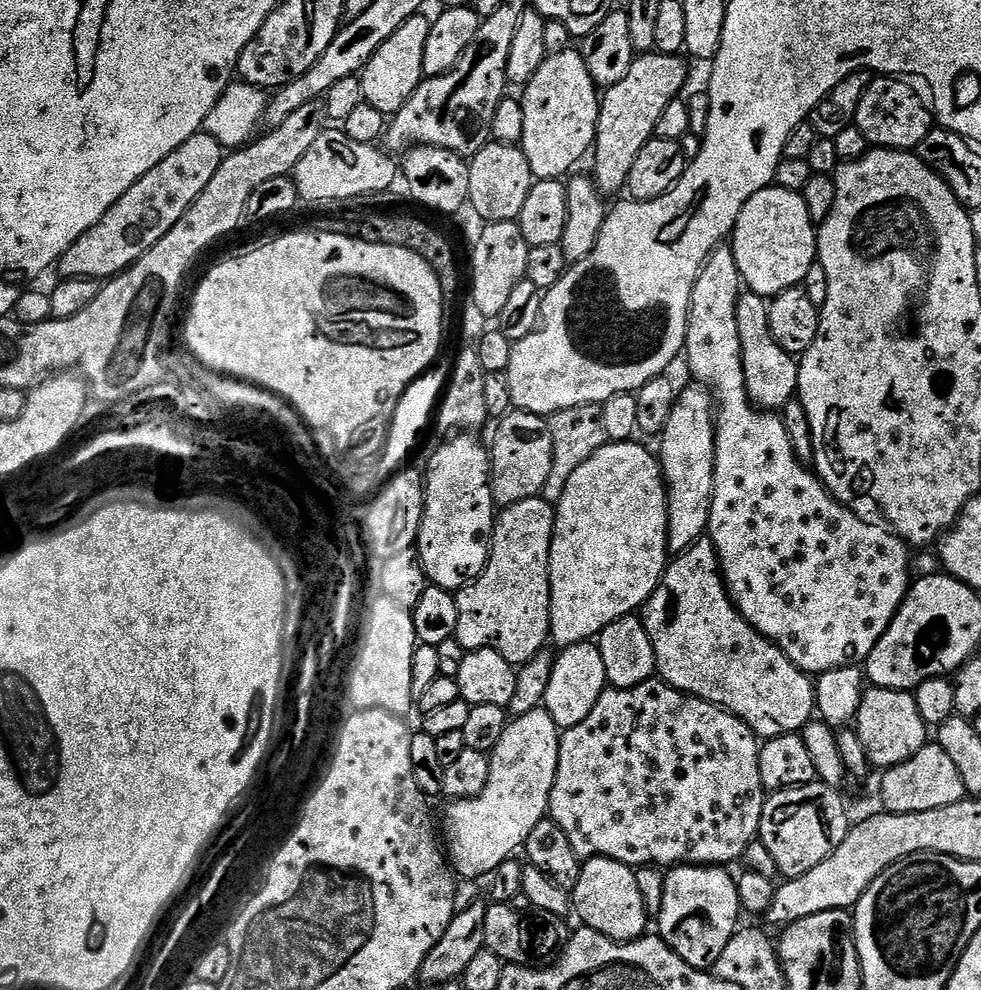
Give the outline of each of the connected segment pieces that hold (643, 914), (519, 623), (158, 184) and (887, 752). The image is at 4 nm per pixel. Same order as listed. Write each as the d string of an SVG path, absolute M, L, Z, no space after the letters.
M596 856L581 863L578 882L570 890L570 904L580 915L585 929L602 934L611 940L627 942L638 940L645 935L644 928L650 923L642 894L638 891L638 878L629 865L611 860L605 856Z
M542 495L511 504L497 515L488 565L478 579L455 593L458 626L454 638L465 650L489 648L517 666L545 651L552 630L548 563L555 525L555 507Z
M201 130L186 138L186 142L182 142L174 154L166 154L154 170L146 170L146 174L142 174L142 178L138 178L138 182L134 182L134 186L130 186L130 190L126 190L126 194L122 194L122 198L118 198L118 202L102 214L98 223L60 256L59 275L64 278L90 278L97 282L119 276L184 217L202 190L210 186L210 178L218 174L218 166L225 155L225 148L209 132Z
M869 687L856 711L854 730L868 755L869 765L887 770L906 762L918 754L930 740L930 728L922 714L918 714L916 697L911 691L899 692L893 688Z

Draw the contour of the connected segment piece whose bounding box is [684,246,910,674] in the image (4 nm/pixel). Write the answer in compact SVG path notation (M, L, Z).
M721 246L708 256L708 261L702 266L698 278L694 282L692 301L688 307L688 333L684 343L684 352L688 355L692 379L697 385L708 389L714 405L714 419L716 421L716 457L714 458L714 484L712 501L710 502L710 518L708 519L707 539L711 540L716 559L720 561L720 574L724 577L724 587L728 590L733 604L744 615L746 622L754 626L767 640L778 645L802 671L809 674L829 672L835 668L847 668L867 661L868 655L878 646L882 634L895 618L896 611L902 606L908 595L910 579L908 580L908 552L909 545L905 544L895 532L887 527L879 528L876 524L867 524L860 516L855 516L846 505L833 496L824 486L824 481L809 470L805 464L798 462L794 454L794 446L790 446L790 434L786 434L783 419L775 411L761 410L755 407L748 398L748 391L744 385L744 371L740 357L740 339L738 338L738 314L736 307L742 295L742 281L738 262L734 262L731 247Z

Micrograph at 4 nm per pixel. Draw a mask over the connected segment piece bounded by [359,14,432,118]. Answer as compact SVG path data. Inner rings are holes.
M417 14L402 22L402 26L398 26L398 30L394 30L394 34L390 34L382 46L378 46L374 58L370 58L363 72L359 73L363 103L374 106L374 110L386 118L395 116L402 106L406 106L414 90L418 90L421 80L425 79L422 54L426 54L426 38L430 38L431 29L429 17Z

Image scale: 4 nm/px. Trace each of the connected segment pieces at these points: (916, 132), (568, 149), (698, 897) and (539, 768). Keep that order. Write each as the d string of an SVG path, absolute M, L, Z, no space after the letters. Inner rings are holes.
M880 76L868 85L866 94L862 94L862 102L858 102L858 114L854 125L867 138L869 145L878 148L895 148L912 150L926 138L926 134L934 127L934 109L930 86L920 76Z
M570 46L561 52L551 53L542 66L538 66L538 74L523 85L522 92L520 144L526 154L526 162L530 162L533 177L536 180L567 177L573 171L571 168L587 152L589 155L593 151L600 117L601 97L598 86L590 78L590 70L586 70L583 51L576 49L575 52L575 47Z
M681 864L669 867L664 877L658 935L682 962L695 968L708 970L716 965L718 954L726 950L726 942L730 942L741 923L736 880L728 872L731 871L724 866Z
M542 706L530 714L515 717L490 754L490 776L482 794L469 800L454 800L447 805L449 808L444 812L444 824L442 820L442 840L446 845L447 859L457 877L476 880L479 876L491 876L494 869L509 863L515 857L512 855L523 849L526 838L530 838L530 830L534 830L534 826L538 826L538 822L548 816L548 799L558 770L561 735L561 729L556 727L554 718L550 718Z

